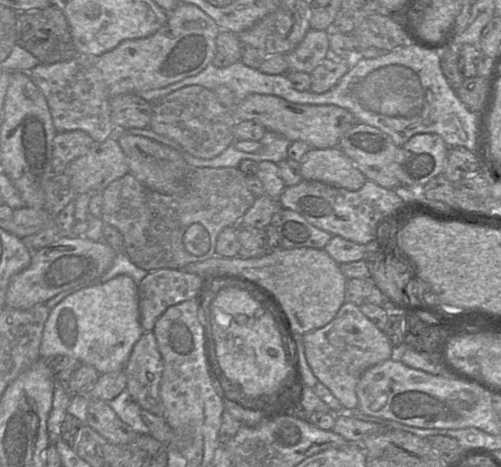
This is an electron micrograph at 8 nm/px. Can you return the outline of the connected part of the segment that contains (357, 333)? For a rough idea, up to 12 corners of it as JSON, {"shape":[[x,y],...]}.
{"shape":[[344,302],[302,337],[307,363],[346,410],[370,367],[395,347]]}

